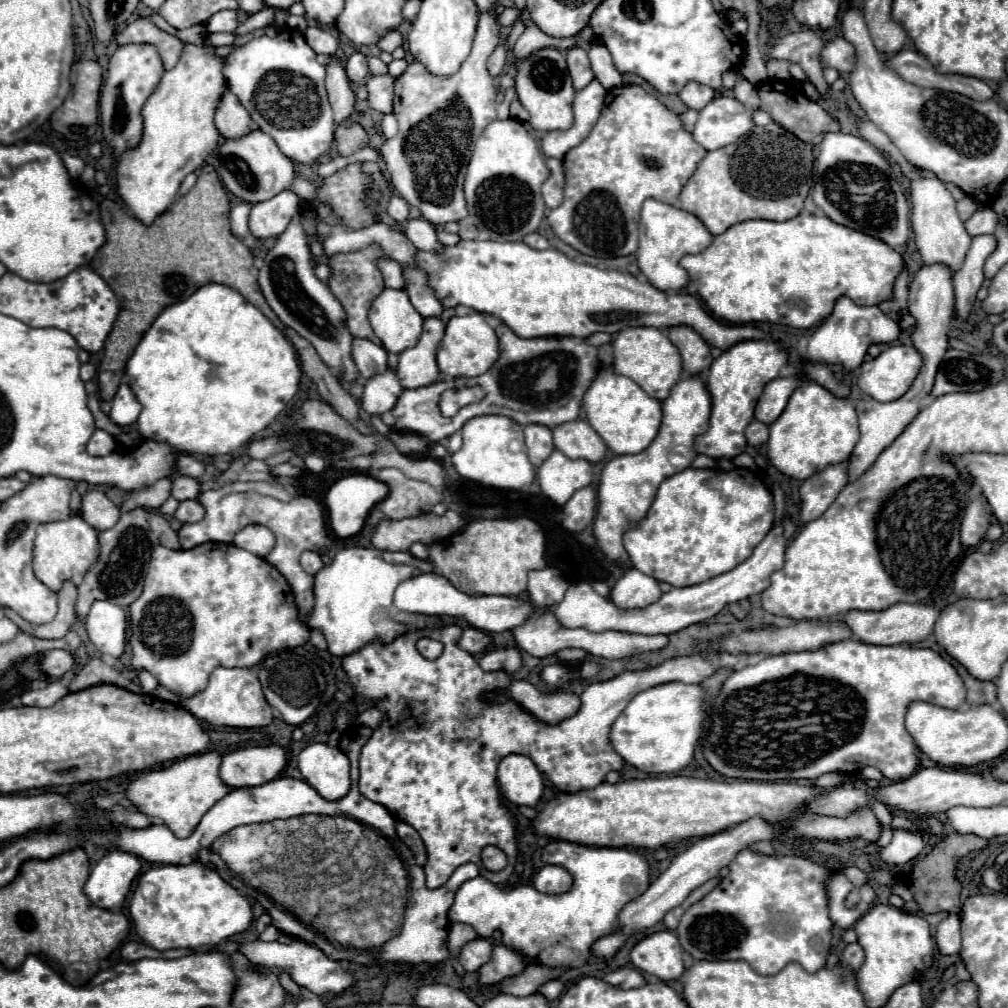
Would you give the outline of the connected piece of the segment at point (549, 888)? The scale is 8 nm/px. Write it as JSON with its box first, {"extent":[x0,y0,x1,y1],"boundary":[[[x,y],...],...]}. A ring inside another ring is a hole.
{"extent":[532,865,570,893],"boundary":[[[546,865],[532,877],[532,885],[540,893],[564,893],[570,889],[570,875],[566,869],[556,865]]]}

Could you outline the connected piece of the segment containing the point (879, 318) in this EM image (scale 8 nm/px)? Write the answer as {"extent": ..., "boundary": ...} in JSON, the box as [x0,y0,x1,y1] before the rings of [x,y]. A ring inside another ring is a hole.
{"extent":[806,297,900,371],"boundary":[[[840,297],[834,305],[834,311],[816,327],[808,341],[806,349],[806,363],[826,363],[826,365],[842,365],[844,369],[852,371],[862,365],[866,349],[876,343],[876,345],[888,345],[896,341],[900,335],[898,321],[890,319],[880,311],[876,305],[856,305],[850,297]]]}

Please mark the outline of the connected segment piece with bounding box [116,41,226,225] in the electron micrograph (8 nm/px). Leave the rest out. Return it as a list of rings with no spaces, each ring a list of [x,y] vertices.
[[[184,43],[184,51],[174,69],[164,71],[154,93],[142,107],[142,139],[136,147],[126,149],[116,163],[118,195],[132,215],[150,225],[164,213],[184,181],[184,177],[202,166],[208,153],[218,145],[218,129],[214,129],[214,109],[218,97],[226,91],[222,77],[222,57],[212,55],[212,45]]]

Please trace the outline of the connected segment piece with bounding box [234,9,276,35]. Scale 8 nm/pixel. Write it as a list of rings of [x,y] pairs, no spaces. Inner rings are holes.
[[[262,9],[254,15],[250,15],[244,23],[240,23],[234,31],[234,35],[246,35],[246,33],[252,33],[254,29],[262,29],[266,25],[270,25],[274,21],[274,11],[276,9]]]

